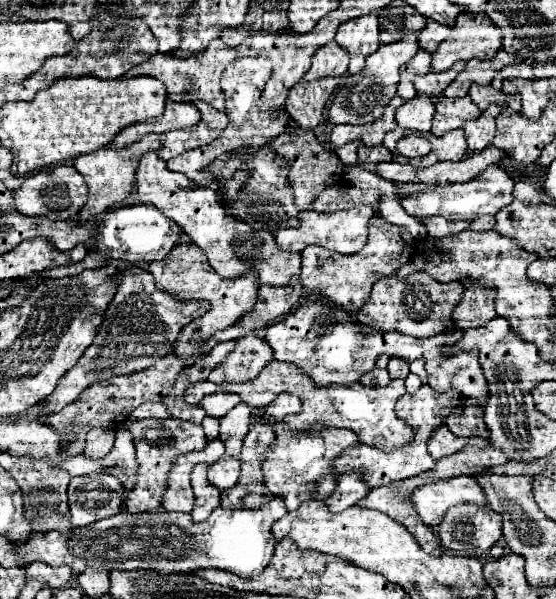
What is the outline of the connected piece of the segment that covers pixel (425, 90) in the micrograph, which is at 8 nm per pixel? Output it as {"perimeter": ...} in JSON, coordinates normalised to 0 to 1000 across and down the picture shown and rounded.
{"perimeter":[[[824,100],[817,104],[817,110],[802,120],[770,120],[763,127],[748,127],[745,140],[748,140],[748,150],[755,157],[770,157],[770,160],[788,160],[788,154],[795,154],[831,117],[835,117],[838,104]]]}

